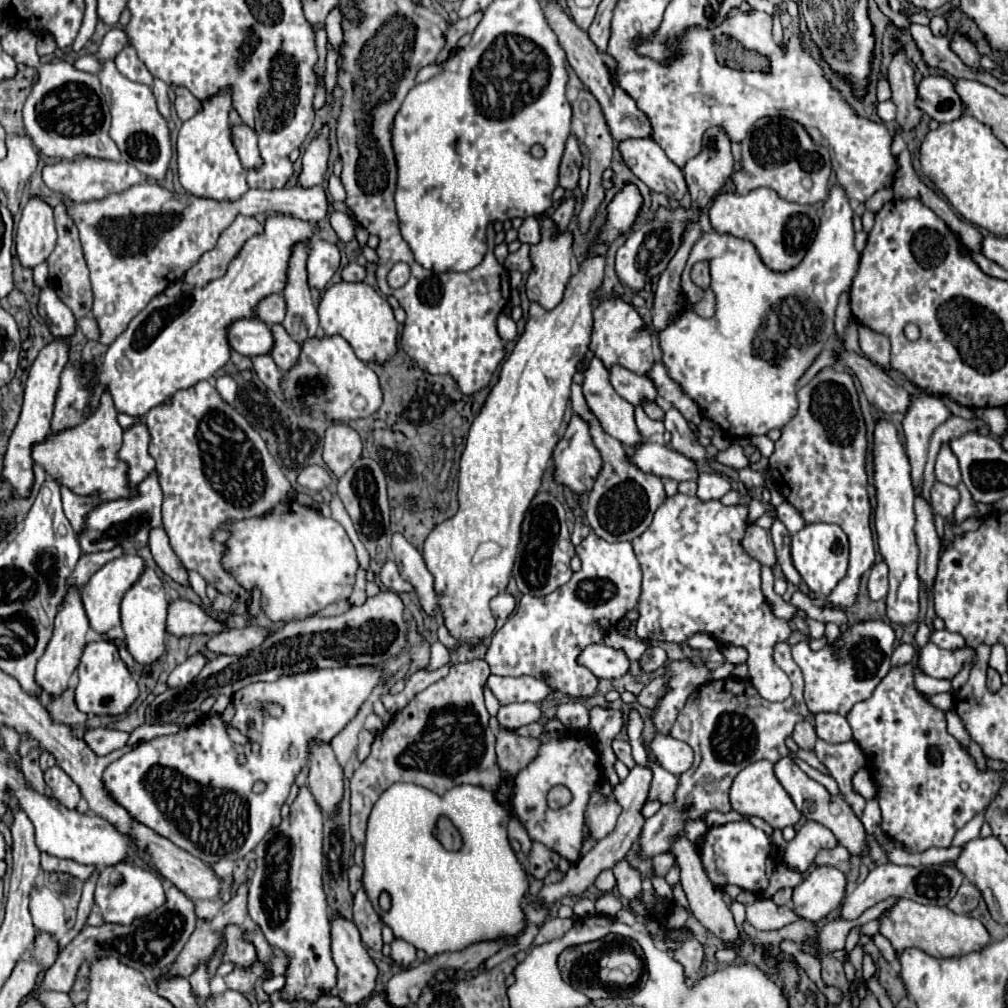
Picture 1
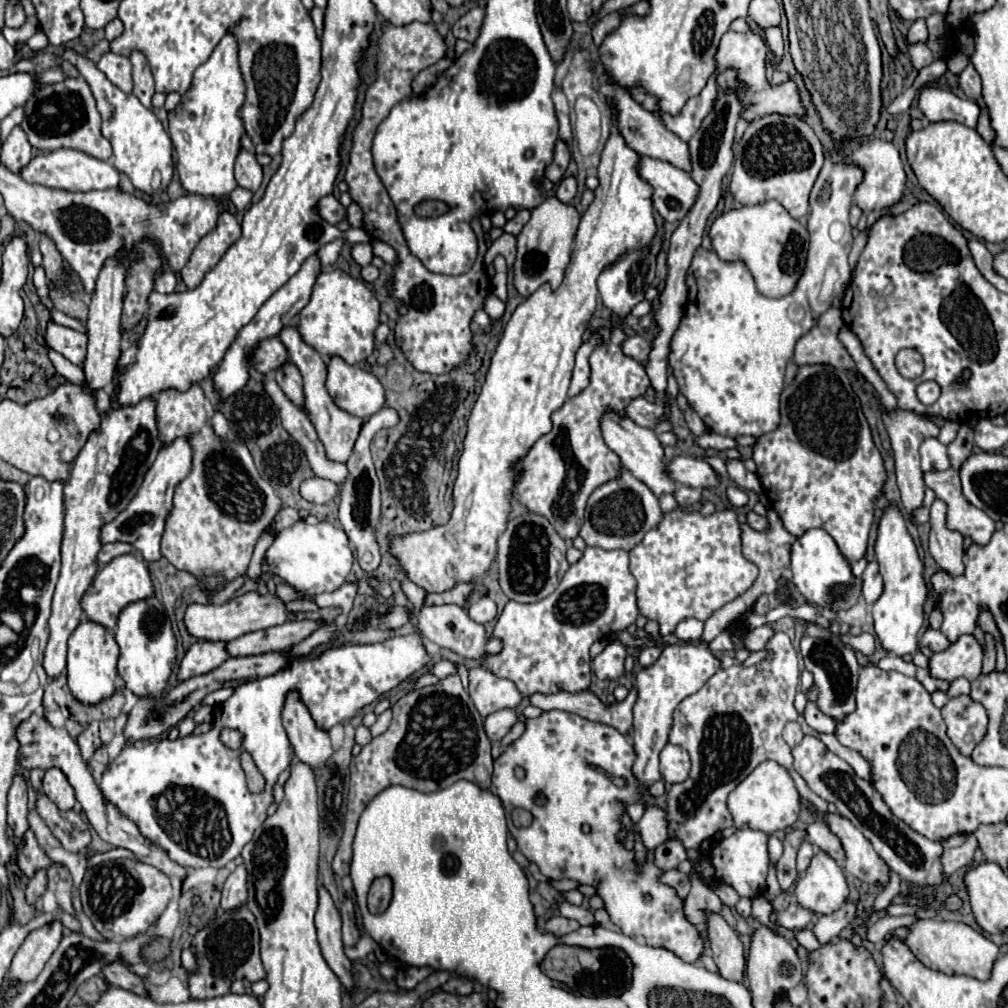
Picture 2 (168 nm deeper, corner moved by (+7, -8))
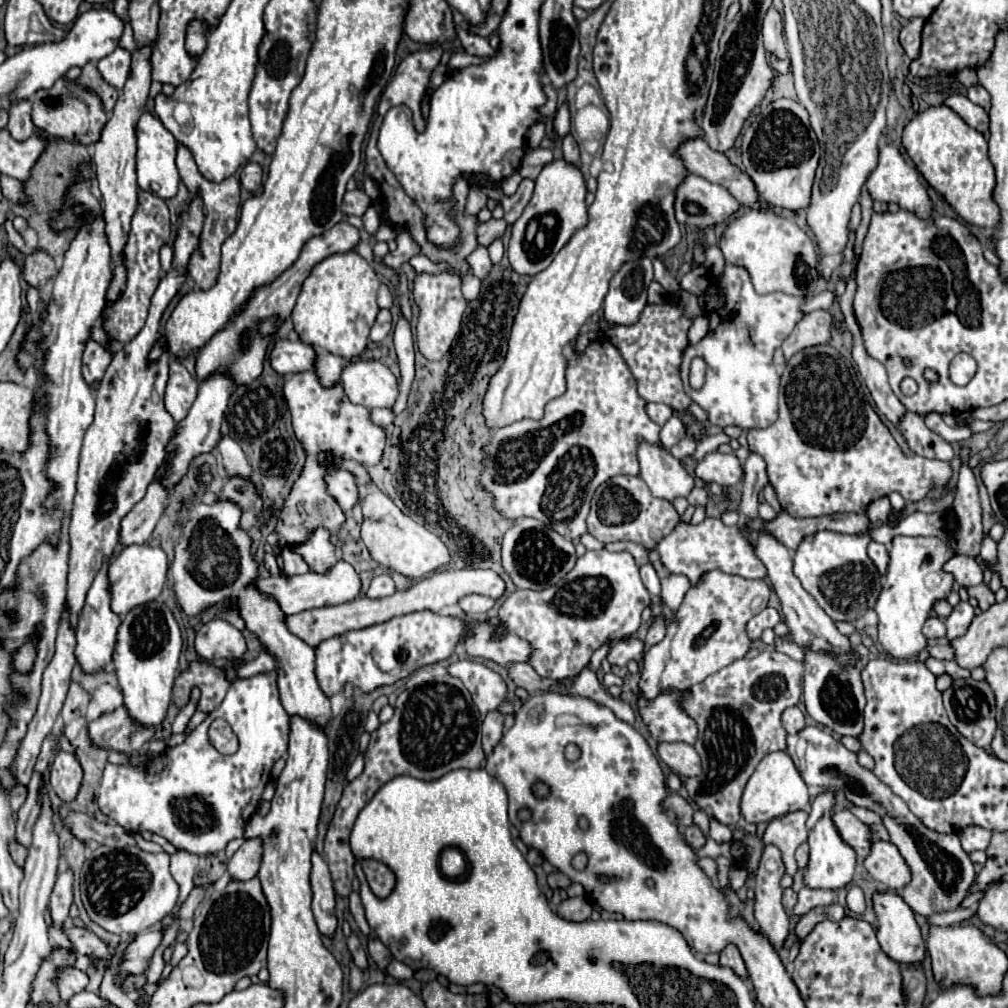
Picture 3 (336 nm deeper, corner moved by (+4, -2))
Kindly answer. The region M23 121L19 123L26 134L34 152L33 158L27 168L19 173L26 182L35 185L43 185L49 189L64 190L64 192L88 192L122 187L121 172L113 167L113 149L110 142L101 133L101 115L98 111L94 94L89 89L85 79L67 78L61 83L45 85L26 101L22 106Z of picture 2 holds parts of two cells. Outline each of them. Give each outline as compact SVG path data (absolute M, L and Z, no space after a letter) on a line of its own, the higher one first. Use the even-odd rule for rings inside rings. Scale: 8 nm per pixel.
M67 78L61 83L45 85L22 106L23 121L19 123L34 152L56 152L58 149L74 149L89 156L110 161L113 149L101 133L101 115L94 94L85 79Z
M66 148L56 152L34 153L27 168L19 174L30 184L71 193L113 189L123 185L120 184L120 179L123 180L122 174L113 167L112 161L101 161L86 153Z

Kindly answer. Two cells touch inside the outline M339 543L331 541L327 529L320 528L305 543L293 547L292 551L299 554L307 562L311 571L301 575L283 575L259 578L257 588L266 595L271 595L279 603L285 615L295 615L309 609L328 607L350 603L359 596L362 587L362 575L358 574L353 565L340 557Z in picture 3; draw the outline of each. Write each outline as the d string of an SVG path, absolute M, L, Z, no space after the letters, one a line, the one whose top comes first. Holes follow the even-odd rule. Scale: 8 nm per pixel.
M324 528L316 530L305 543L292 548L315 572L326 572L333 567L340 556L339 550L339 543L331 541L329 531Z
M339 556L337 563L328 568L326 572L309 571L301 575L283 575L268 577L268 579L259 578L257 588L266 595L271 595L279 603L285 615L295 615L309 609L319 607L328 607L350 603L359 596L362 587L362 575L358 574L353 565L344 561Z

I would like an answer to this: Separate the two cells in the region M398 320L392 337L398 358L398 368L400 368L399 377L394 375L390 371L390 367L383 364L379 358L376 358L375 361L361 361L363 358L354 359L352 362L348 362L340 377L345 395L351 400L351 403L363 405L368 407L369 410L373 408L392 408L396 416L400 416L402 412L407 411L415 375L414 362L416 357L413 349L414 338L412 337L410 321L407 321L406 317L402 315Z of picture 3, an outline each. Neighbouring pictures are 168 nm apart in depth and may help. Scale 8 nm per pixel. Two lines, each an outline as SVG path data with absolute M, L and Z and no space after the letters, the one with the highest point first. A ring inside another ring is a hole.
M400 316L399 321L394 327L394 349L398 358L398 368L400 368L400 393L393 405L393 411L396 416L400 416L402 412L407 411L410 392L412 390L412 382L415 375L415 352L413 349L414 338L410 328L410 321L406 317Z
M379 358L375 361L348 362L340 377L345 395L351 403L373 408L393 408L400 393L399 377Z

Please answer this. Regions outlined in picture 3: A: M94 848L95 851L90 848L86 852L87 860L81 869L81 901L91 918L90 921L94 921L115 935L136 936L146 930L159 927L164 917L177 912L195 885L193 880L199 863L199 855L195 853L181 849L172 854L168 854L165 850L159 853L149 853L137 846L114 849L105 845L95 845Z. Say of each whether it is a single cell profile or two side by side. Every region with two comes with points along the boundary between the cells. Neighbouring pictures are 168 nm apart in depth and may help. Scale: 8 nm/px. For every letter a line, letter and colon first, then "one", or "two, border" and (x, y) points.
A: two, border (170, 854), (170, 875), (179, 888), (177, 901), (172, 913)

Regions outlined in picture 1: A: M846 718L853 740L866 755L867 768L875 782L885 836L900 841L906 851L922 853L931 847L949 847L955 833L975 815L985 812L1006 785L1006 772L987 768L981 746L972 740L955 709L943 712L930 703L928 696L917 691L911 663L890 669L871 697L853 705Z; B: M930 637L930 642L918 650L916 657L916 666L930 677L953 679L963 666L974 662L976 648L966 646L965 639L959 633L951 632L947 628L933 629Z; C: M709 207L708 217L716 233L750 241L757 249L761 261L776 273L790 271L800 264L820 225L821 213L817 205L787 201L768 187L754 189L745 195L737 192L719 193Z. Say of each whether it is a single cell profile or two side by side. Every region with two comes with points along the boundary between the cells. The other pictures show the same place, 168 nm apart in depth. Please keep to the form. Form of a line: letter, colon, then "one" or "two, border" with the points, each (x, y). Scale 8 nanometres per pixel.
A: two, border (946, 712), (947, 731), (968, 752), (978, 768), (986, 768)
B: two, border (930, 642), (939, 647), (950, 649), (961, 645), (965, 646)
C: one

